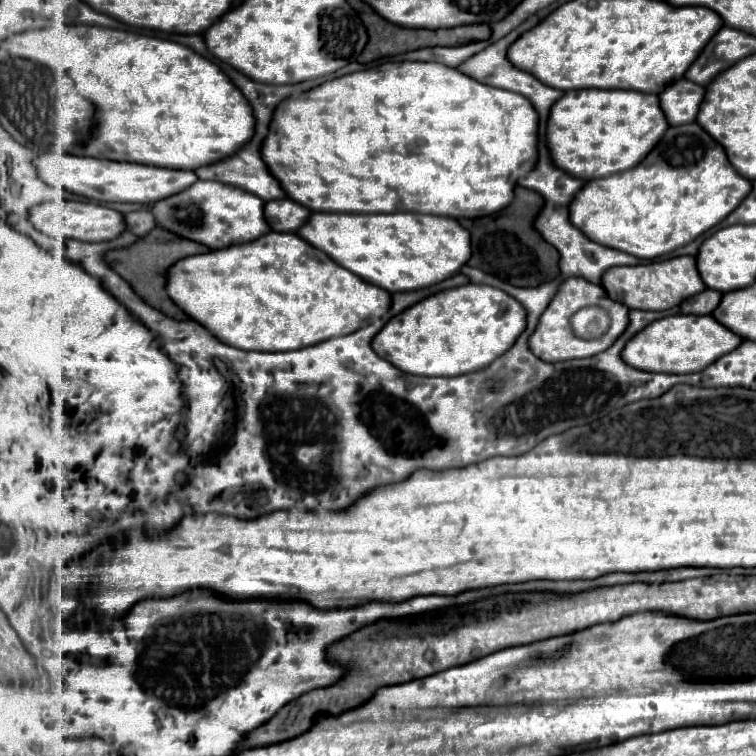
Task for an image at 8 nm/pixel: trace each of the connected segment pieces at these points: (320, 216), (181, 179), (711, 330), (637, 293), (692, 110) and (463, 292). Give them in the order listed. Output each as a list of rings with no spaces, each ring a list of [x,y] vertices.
[[[311,213],[297,231],[309,245],[325,251],[337,265],[357,273],[389,293],[435,285],[455,273],[469,259],[469,233],[459,221],[419,213]]]
[[[39,153],[33,159],[37,175],[51,187],[61,187],[69,193],[93,199],[93,201],[121,201],[121,203],[153,203],[165,199],[181,189],[187,189],[197,181],[195,171],[187,169],[165,169],[153,165],[133,165],[95,157],[77,157],[69,153]]]
[[[669,315],[649,323],[637,335],[633,335],[623,351],[621,359],[641,371],[655,373],[697,373],[711,365],[713,359],[733,351],[743,339],[725,329],[711,315]]]
[[[673,257],[673,259],[655,261],[647,265],[611,267],[601,277],[601,287],[605,289],[609,299],[623,303],[629,309],[643,309],[643,311],[665,311],[665,309],[677,307],[693,293],[701,293],[705,289],[697,273],[695,257]]]
[[[679,79],[667,85],[667,89],[659,93],[659,101],[669,125],[685,125],[695,121],[703,95],[705,87],[695,85],[689,79]]]
[[[463,285],[439,291],[401,311],[373,337],[373,351],[411,375],[455,377],[485,369],[501,357],[525,329],[521,303],[489,285]]]

